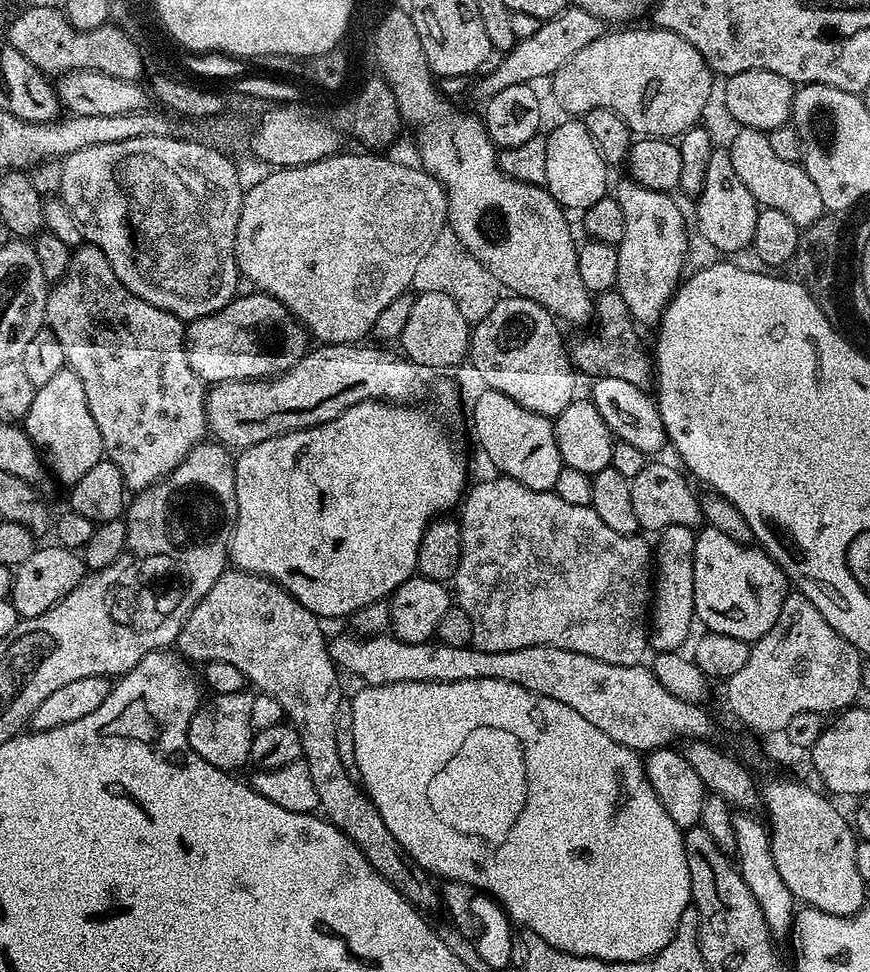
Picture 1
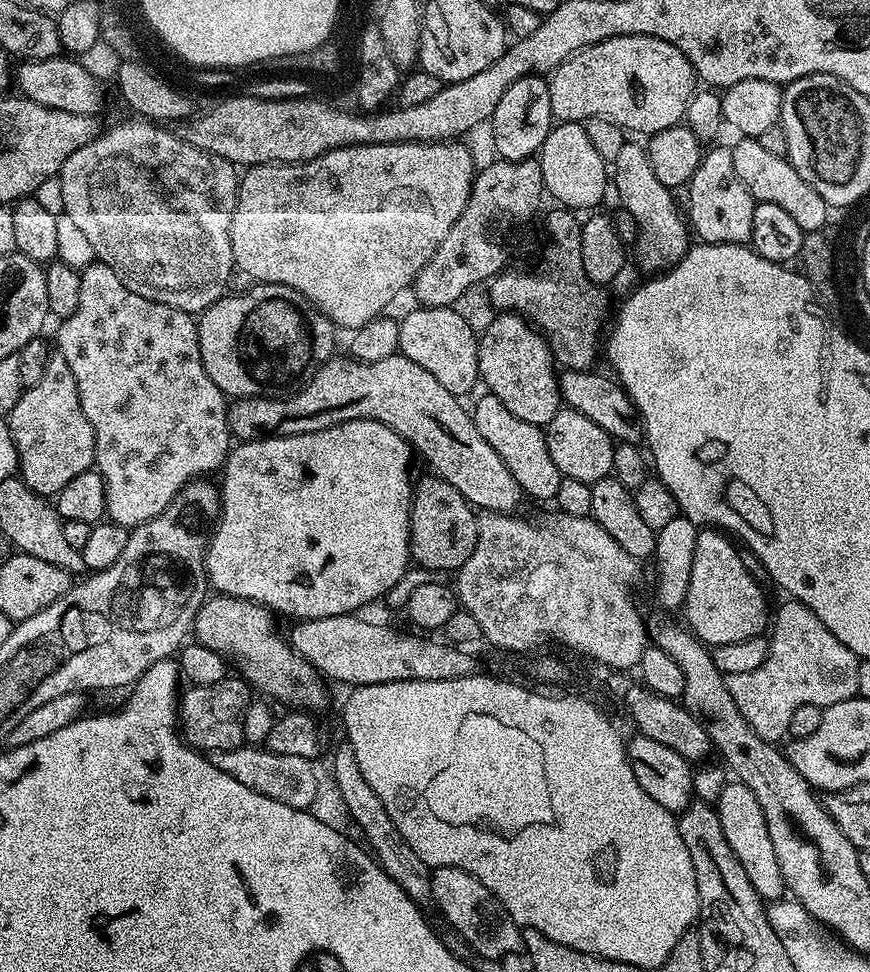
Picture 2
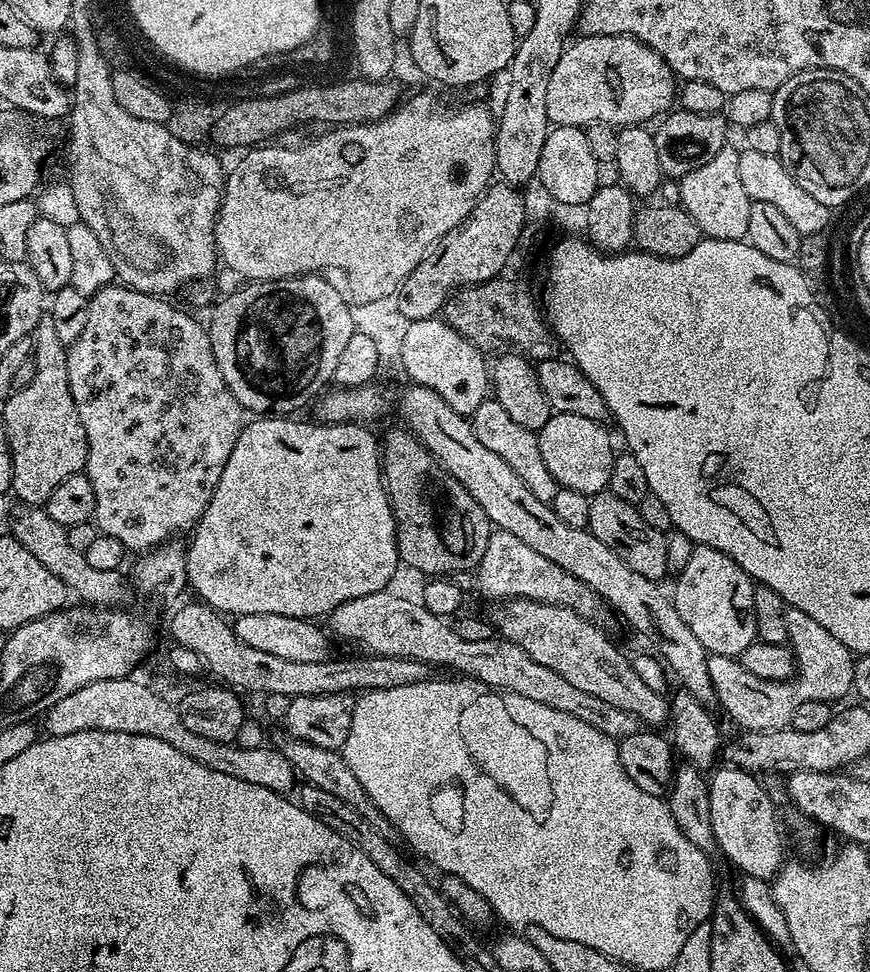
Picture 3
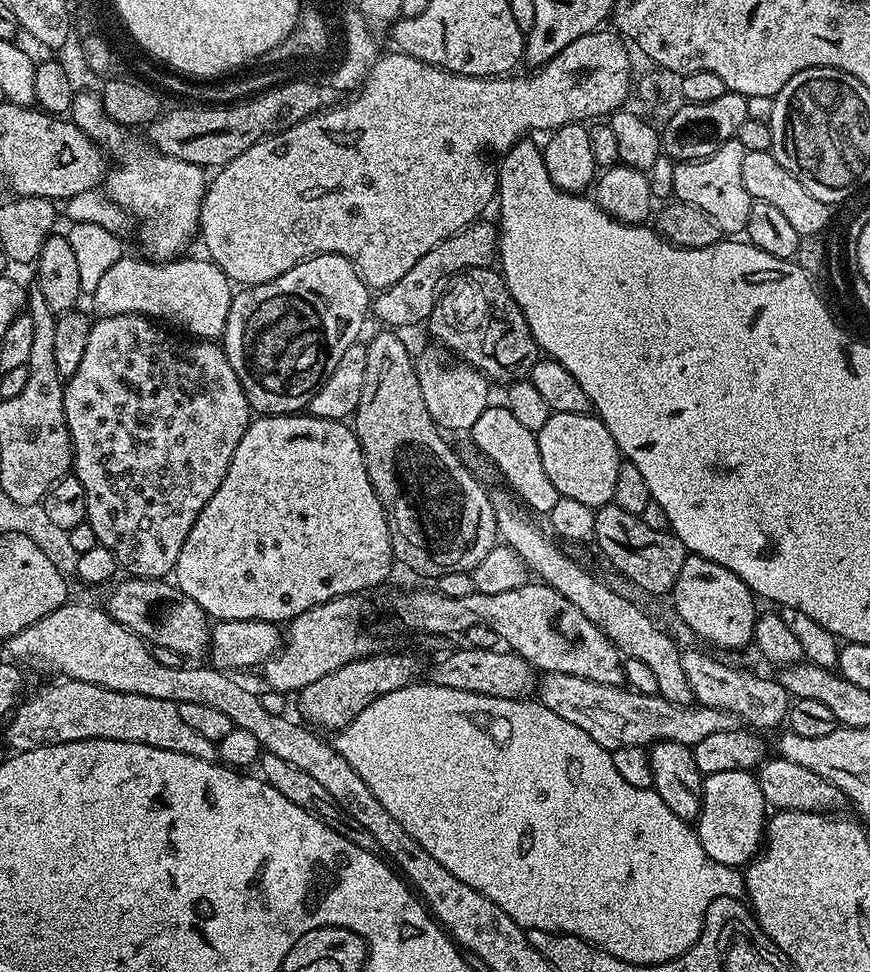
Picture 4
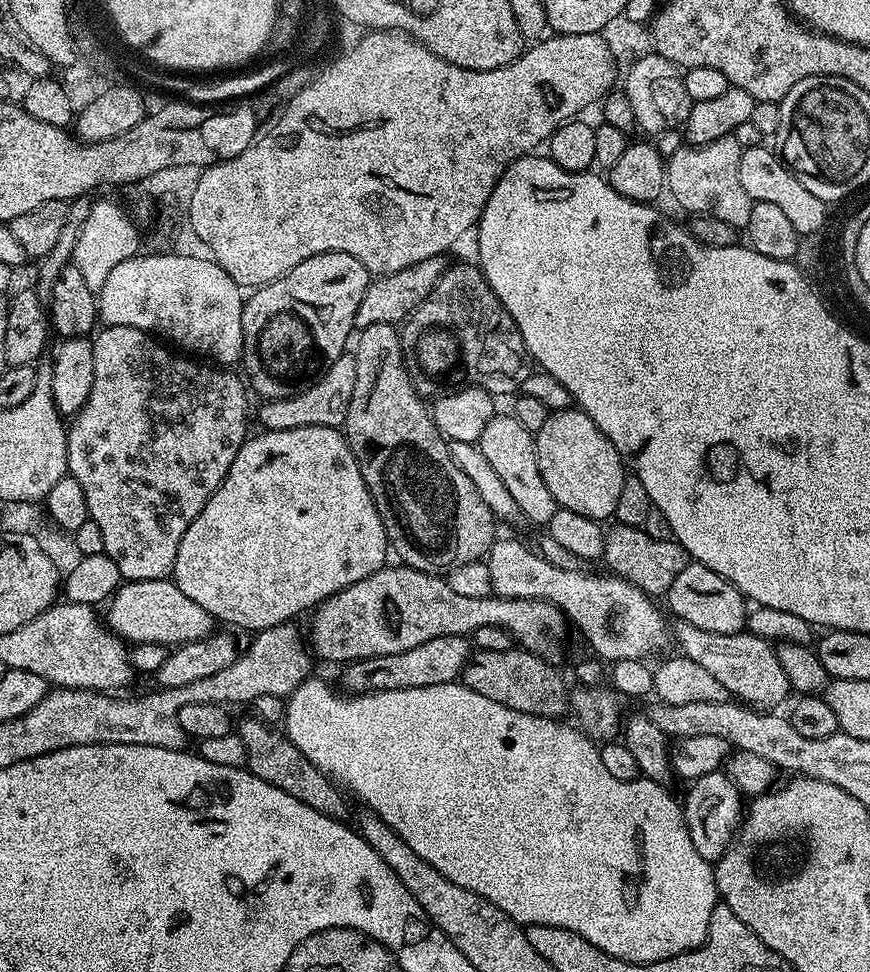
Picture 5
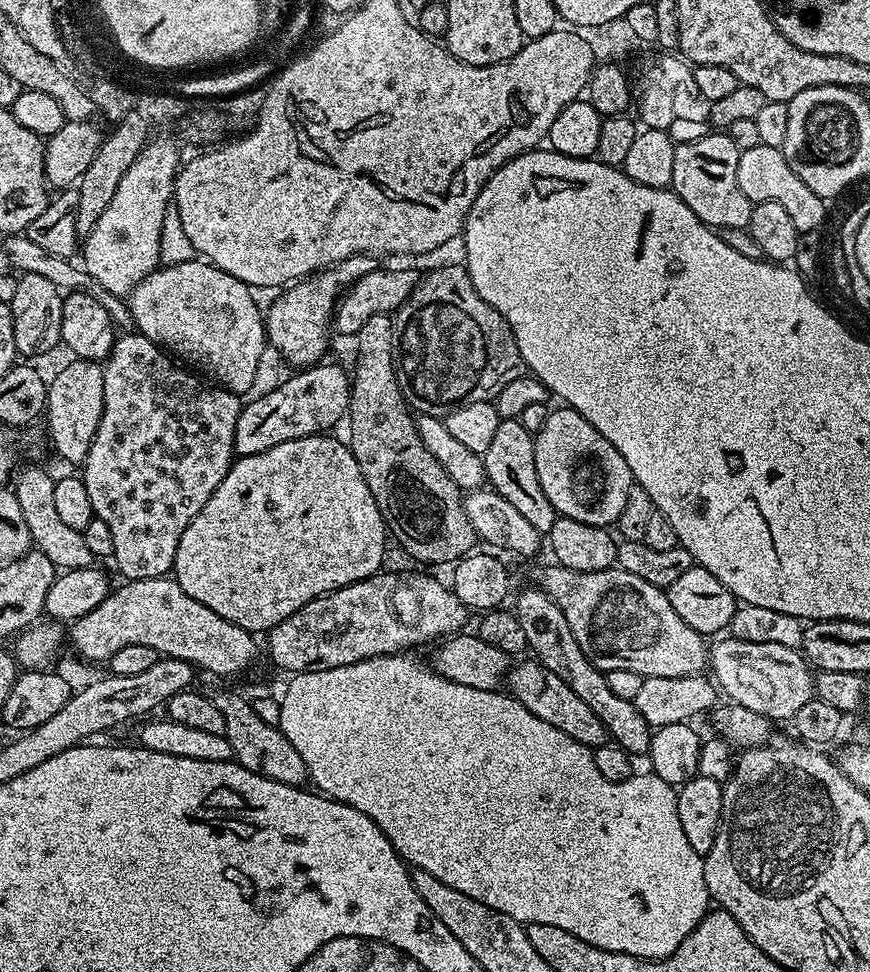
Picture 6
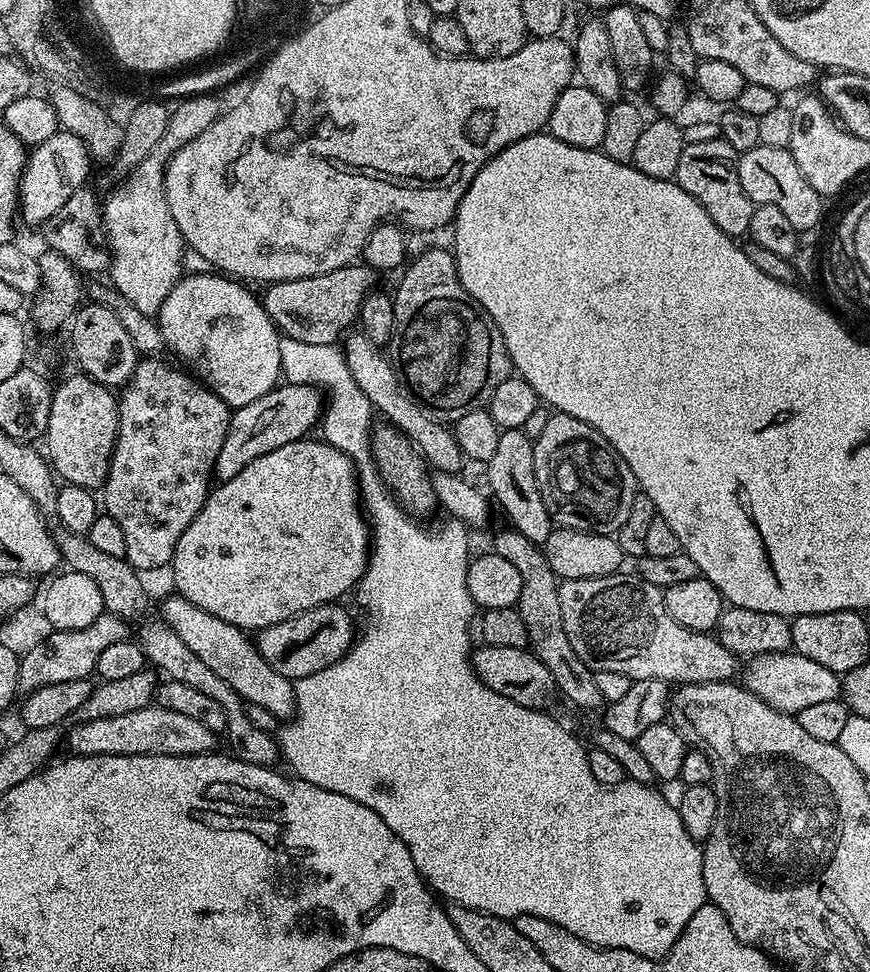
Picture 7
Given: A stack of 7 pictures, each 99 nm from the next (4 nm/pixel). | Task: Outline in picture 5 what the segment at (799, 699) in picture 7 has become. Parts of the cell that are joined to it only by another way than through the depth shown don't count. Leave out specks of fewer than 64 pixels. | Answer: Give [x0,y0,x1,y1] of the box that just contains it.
[672,620,791,708]

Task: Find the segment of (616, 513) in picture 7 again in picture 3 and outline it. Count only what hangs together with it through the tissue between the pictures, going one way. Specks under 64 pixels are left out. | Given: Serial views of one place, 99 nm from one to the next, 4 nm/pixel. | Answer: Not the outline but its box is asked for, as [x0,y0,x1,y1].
[538,412,614,498]

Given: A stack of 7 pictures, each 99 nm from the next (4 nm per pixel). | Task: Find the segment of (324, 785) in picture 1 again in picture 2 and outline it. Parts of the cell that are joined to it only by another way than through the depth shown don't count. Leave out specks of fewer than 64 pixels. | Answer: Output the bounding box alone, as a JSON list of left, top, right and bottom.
[194,594,328,710]

